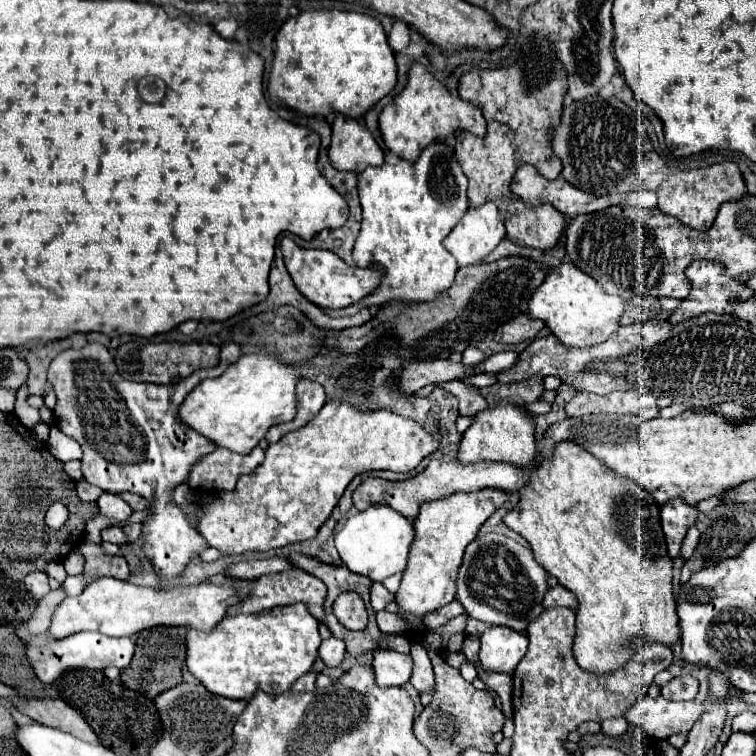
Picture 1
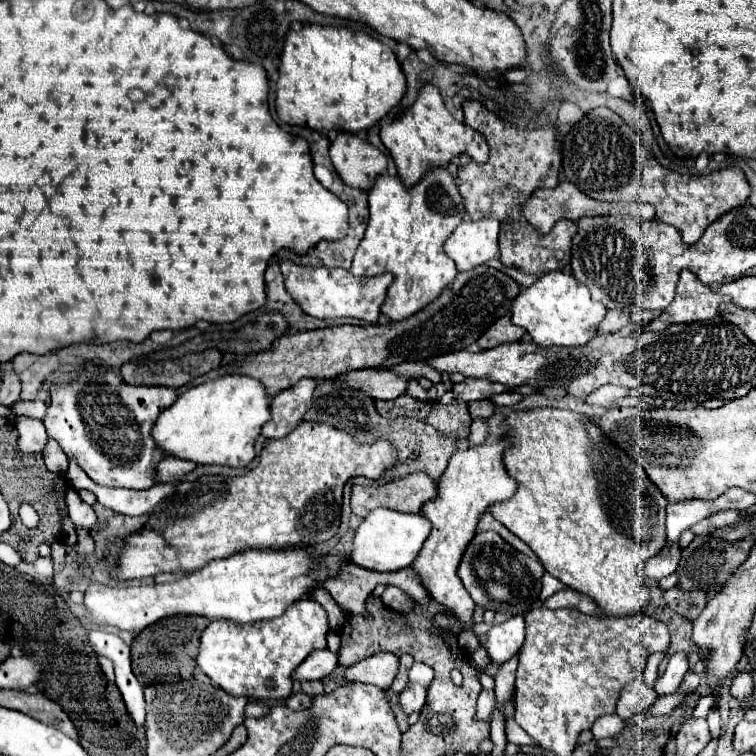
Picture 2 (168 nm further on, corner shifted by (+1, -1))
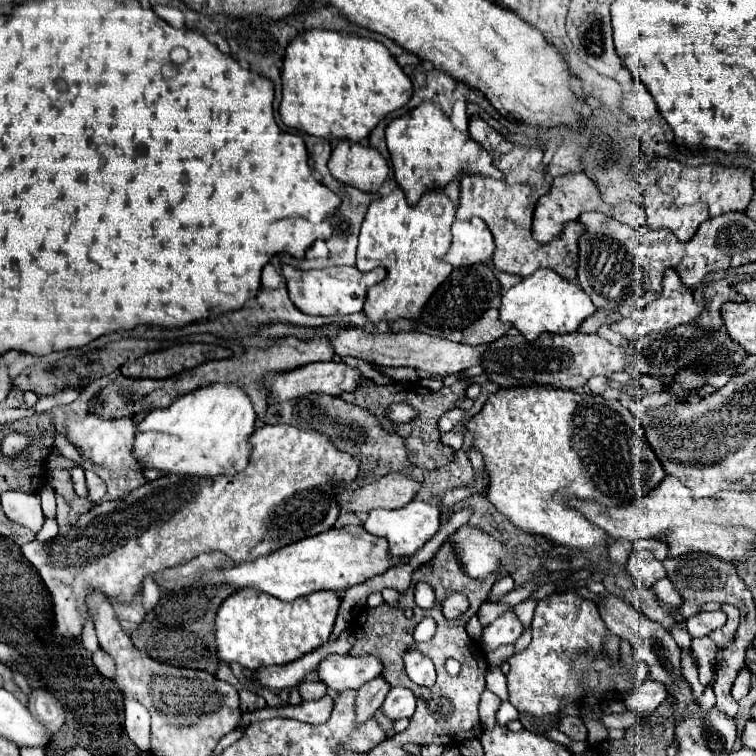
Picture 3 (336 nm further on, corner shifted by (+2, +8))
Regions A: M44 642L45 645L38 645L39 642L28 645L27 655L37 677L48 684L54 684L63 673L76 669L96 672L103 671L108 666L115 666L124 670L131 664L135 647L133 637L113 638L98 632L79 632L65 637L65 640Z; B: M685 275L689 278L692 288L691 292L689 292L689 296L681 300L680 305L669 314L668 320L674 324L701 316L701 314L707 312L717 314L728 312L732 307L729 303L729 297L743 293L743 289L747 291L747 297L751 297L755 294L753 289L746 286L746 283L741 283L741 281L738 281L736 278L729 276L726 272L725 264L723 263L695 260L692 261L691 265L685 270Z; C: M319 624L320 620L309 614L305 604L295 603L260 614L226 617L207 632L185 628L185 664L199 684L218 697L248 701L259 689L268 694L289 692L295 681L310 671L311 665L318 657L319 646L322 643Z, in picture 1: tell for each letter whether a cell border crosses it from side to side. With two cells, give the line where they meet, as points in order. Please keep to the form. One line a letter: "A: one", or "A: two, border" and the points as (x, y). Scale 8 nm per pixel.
A: one
B: one
C: one

